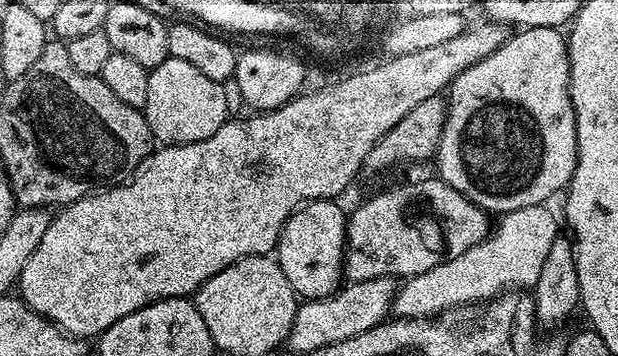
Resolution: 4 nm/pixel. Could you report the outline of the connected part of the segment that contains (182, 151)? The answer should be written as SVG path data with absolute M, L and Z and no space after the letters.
M493 22L481 23L475 28L467 27L460 34L456 34L456 38L443 42L441 46L415 50L412 54L391 56L383 59L381 61L383 64L378 64L375 68L366 68L363 72L356 73L355 76L346 76L343 80L328 85L327 88L318 88L315 92L303 91L284 106L271 112L250 114L247 120L227 119L226 123L220 126L220 130L216 130L216 134L200 142L159 147L140 162L134 175L125 182L119 182L105 190L95 191L83 200L77 200L75 204L65 205L59 211L62 213L51 219L48 230L44 230L44 238L40 238L40 246L36 246L36 250L32 250L32 258L24 262L24 270L16 285L20 299L33 312L57 324L63 332L68 332L75 338L97 338L104 330L108 330L108 326L112 326L112 322L120 322L120 318L128 318L128 314L152 302L177 296L193 297L198 288L204 286L204 282L208 282L208 278L220 274L220 270L232 266L237 260L273 253L277 249L278 239L284 230L284 222L288 222L288 218L297 208L310 203L311 200L332 200L341 197L341 192L353 182L354 175L362 172L362 163L364 158L368 158L368 150L372 150L372 146L376 146L376 142L380 142L380 138L384 138L384 134L388 134L388 130L392 130L392 126L396 126L396 122L400 122L400 118L404 118L408 110L420 106L420 102L428 98L445 93L450 83L464 70L468 70L468 66L488 58L488 54L492 54L508 39L507 25Z

